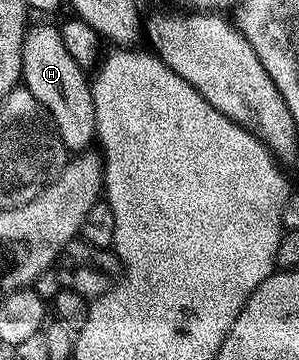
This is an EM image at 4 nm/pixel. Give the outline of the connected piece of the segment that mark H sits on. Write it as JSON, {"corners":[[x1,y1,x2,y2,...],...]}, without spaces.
{"corners":[[42,20,39,26,31,25,26,31,22,45,20,82,28,92,32,92,32,96,36,96,36,100,40,100,40,104,45,108,54,124,54,131,60,136,62,145,66,147,67,151,81,152,87,149,96,138,96,108,90,91,91,79,84,67,76,64,76,60,72,60,72,56,68,56,68,51,64,49,64,40,60,40,58,26,54,24,49,26,46,22,49,21]]}

